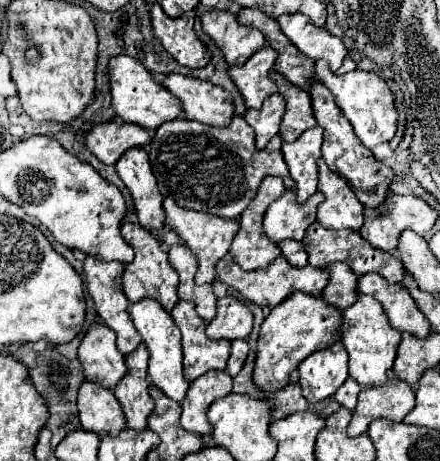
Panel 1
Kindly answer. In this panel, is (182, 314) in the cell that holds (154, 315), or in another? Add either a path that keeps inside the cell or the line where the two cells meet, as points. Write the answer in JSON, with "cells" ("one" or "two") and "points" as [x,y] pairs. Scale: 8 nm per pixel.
{"cells":"two","points":[[170,312],[170,315],[172,316],[174,323],[176,323],[178,329],[180,329],[181,331],[181,342],[183,351],[183,374],[189,382]]}

